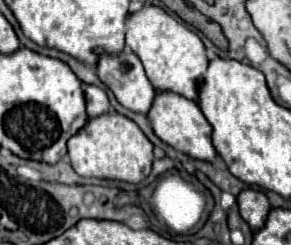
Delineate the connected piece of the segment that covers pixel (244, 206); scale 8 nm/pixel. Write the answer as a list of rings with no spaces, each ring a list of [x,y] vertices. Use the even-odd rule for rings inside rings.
[[[243,189],[237,197],[237,205],[239,205],[239,213],[241,217],[251,225],[251,229],[259,229],[265,223],[265,217],[271,209],[269,199],[265,197],[263,191],[257,189]]]

